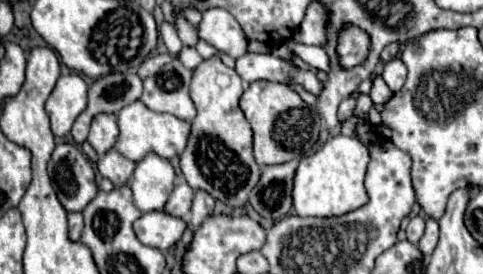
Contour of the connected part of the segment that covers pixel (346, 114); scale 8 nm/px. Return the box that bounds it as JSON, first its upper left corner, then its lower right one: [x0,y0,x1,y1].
[337,92,358,122]

